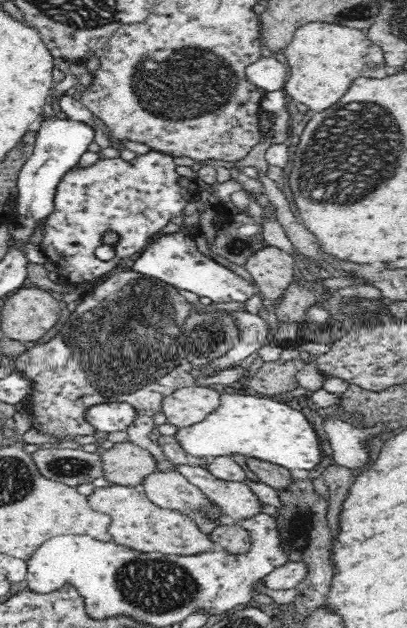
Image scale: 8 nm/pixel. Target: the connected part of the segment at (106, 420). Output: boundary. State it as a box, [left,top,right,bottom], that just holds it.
[85,402,137,436]

